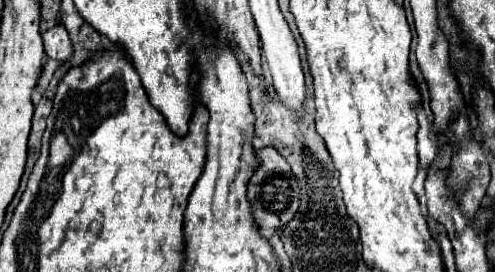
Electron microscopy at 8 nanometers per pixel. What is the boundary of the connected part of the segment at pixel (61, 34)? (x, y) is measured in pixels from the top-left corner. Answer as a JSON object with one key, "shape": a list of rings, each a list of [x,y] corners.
{"shape":[[[56,24],[50,30],[46,30],[42,38],[44,38],[44,52],[48,58],[58,62],[68,62],[72,58],[72,52],[74,52],[72,42],[62,24]]]}

